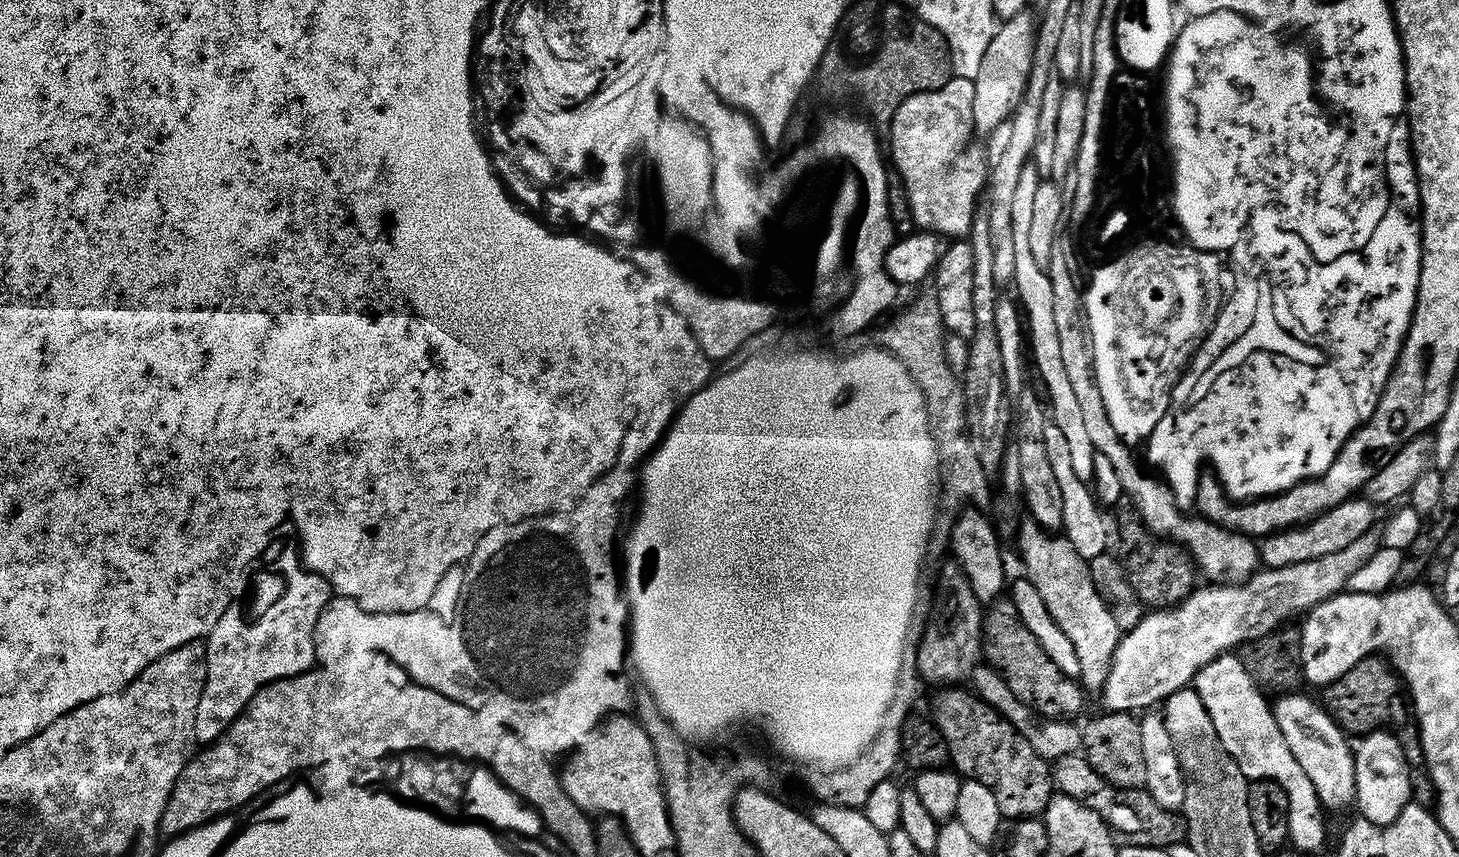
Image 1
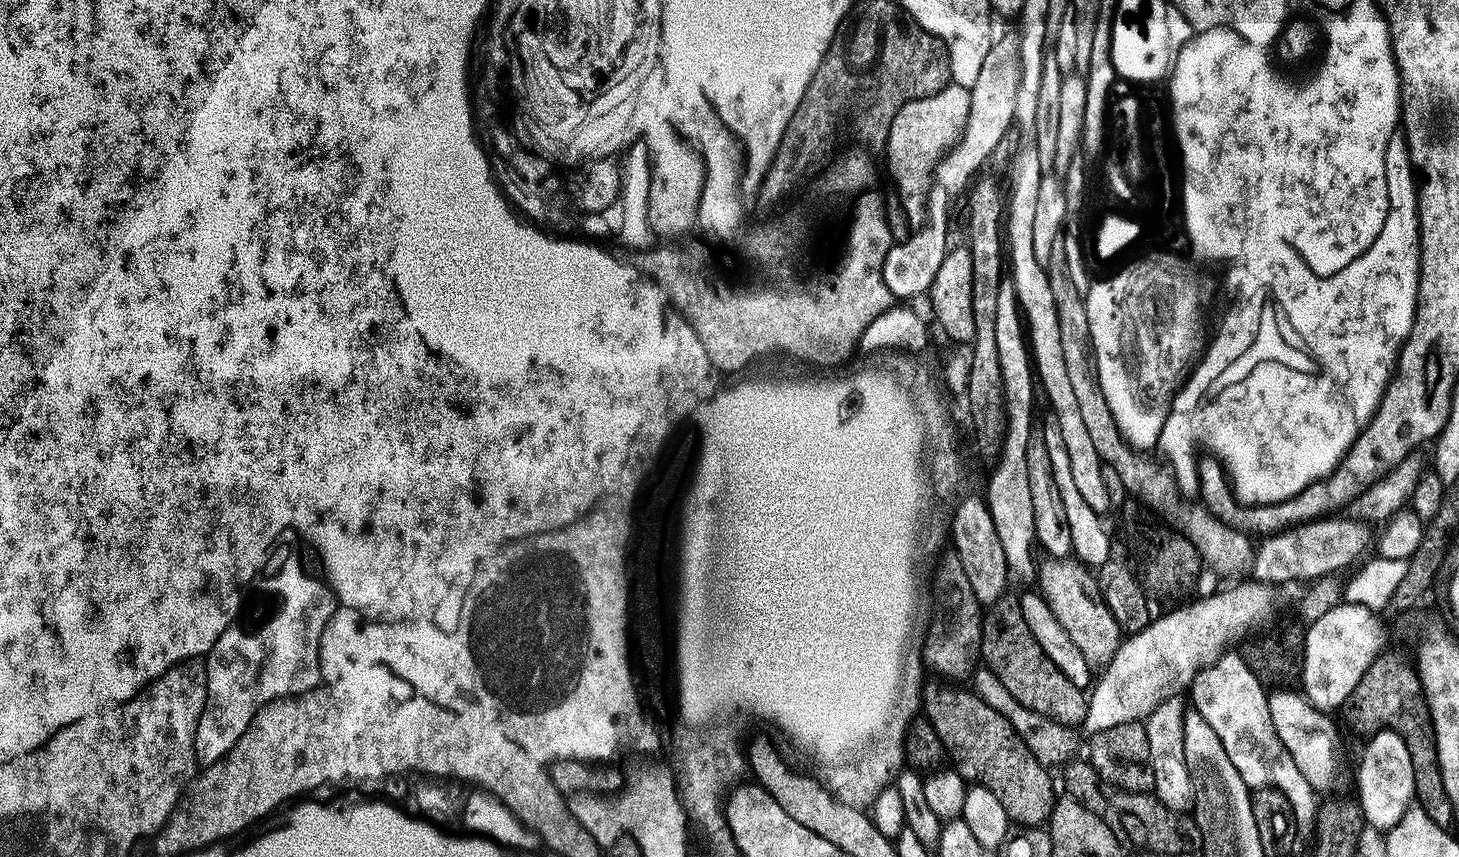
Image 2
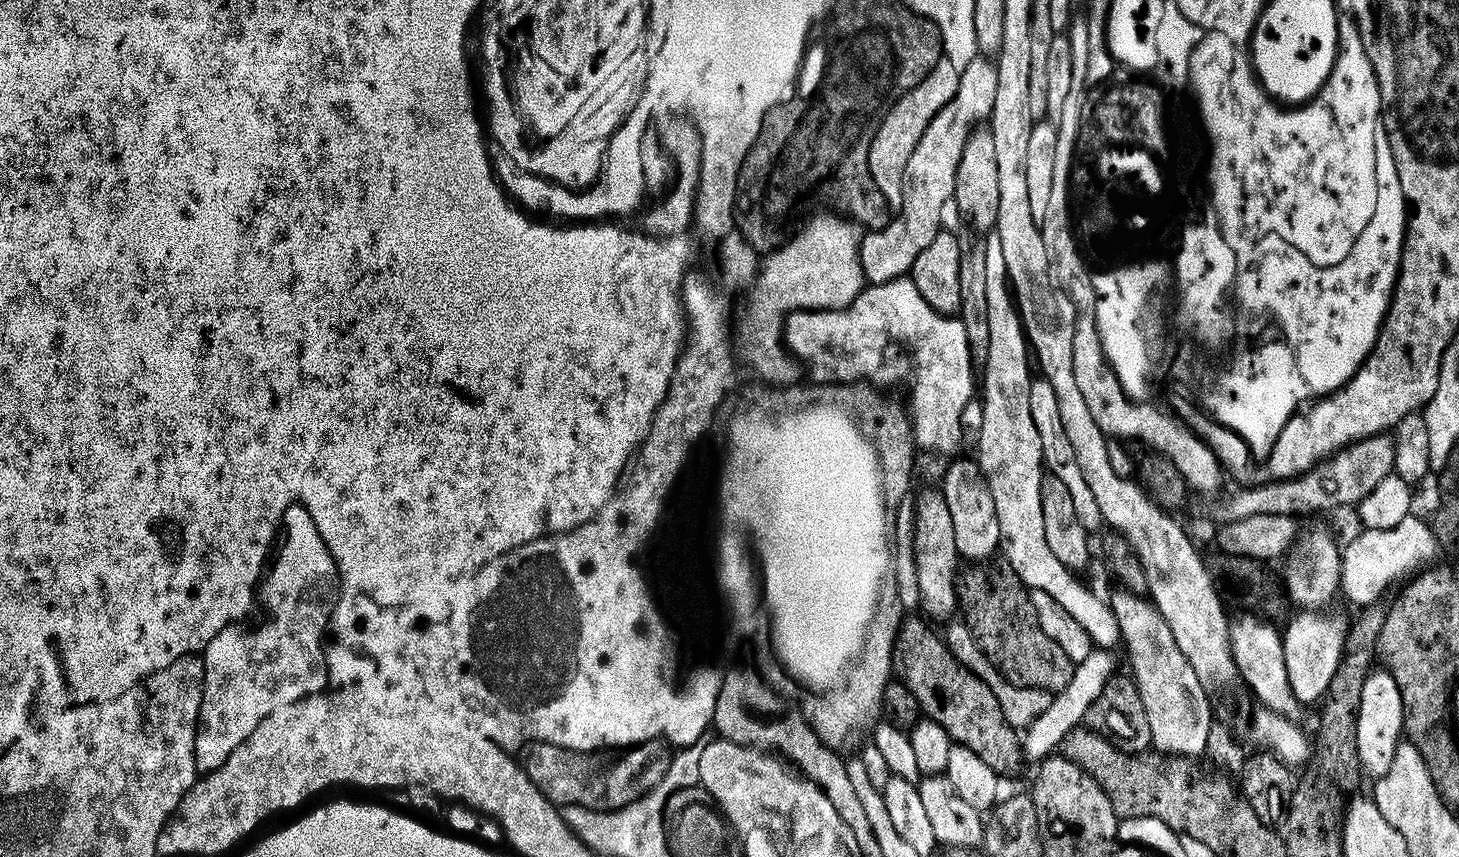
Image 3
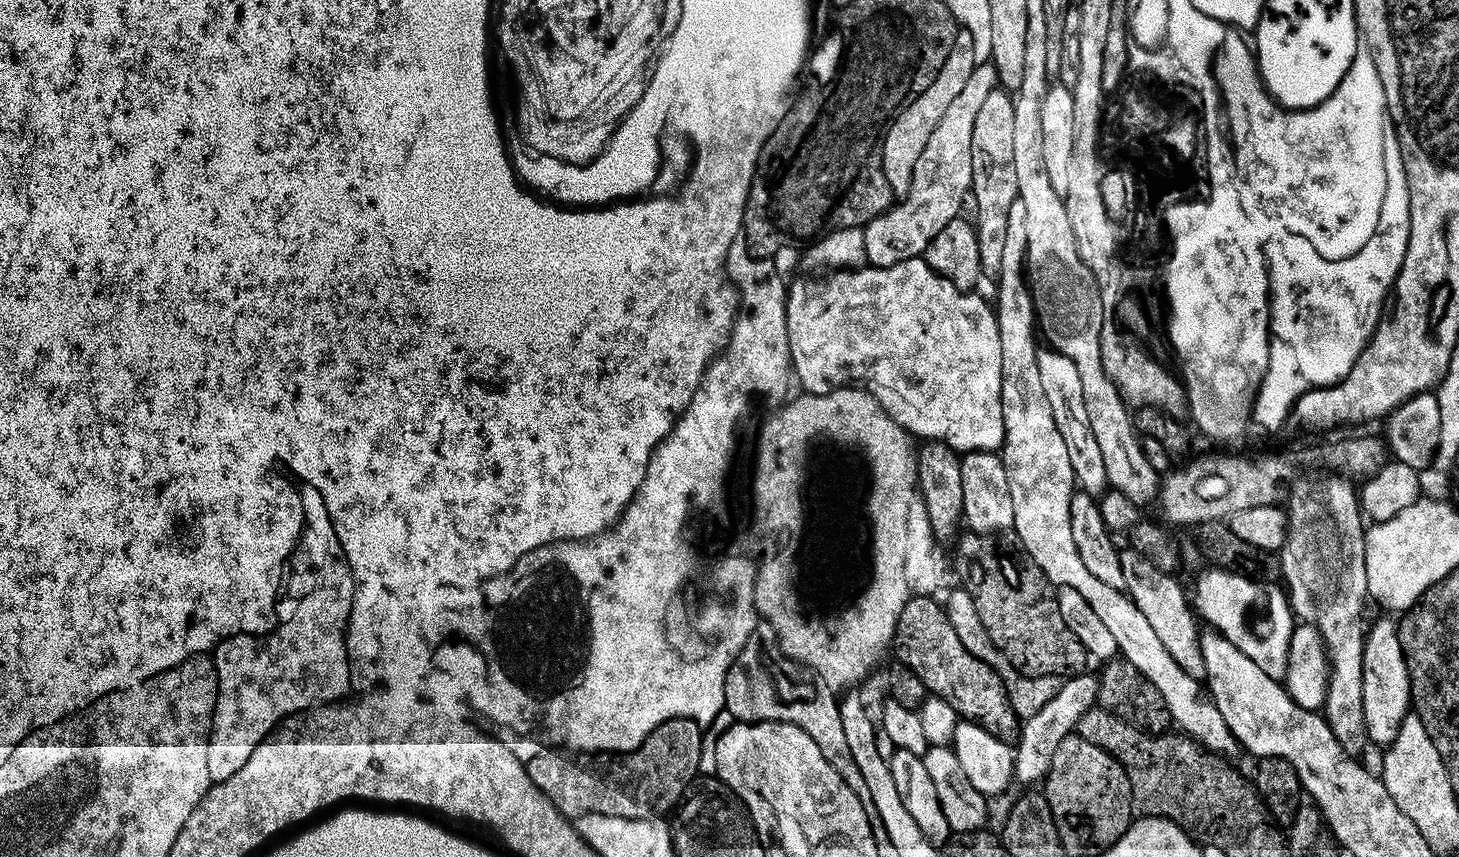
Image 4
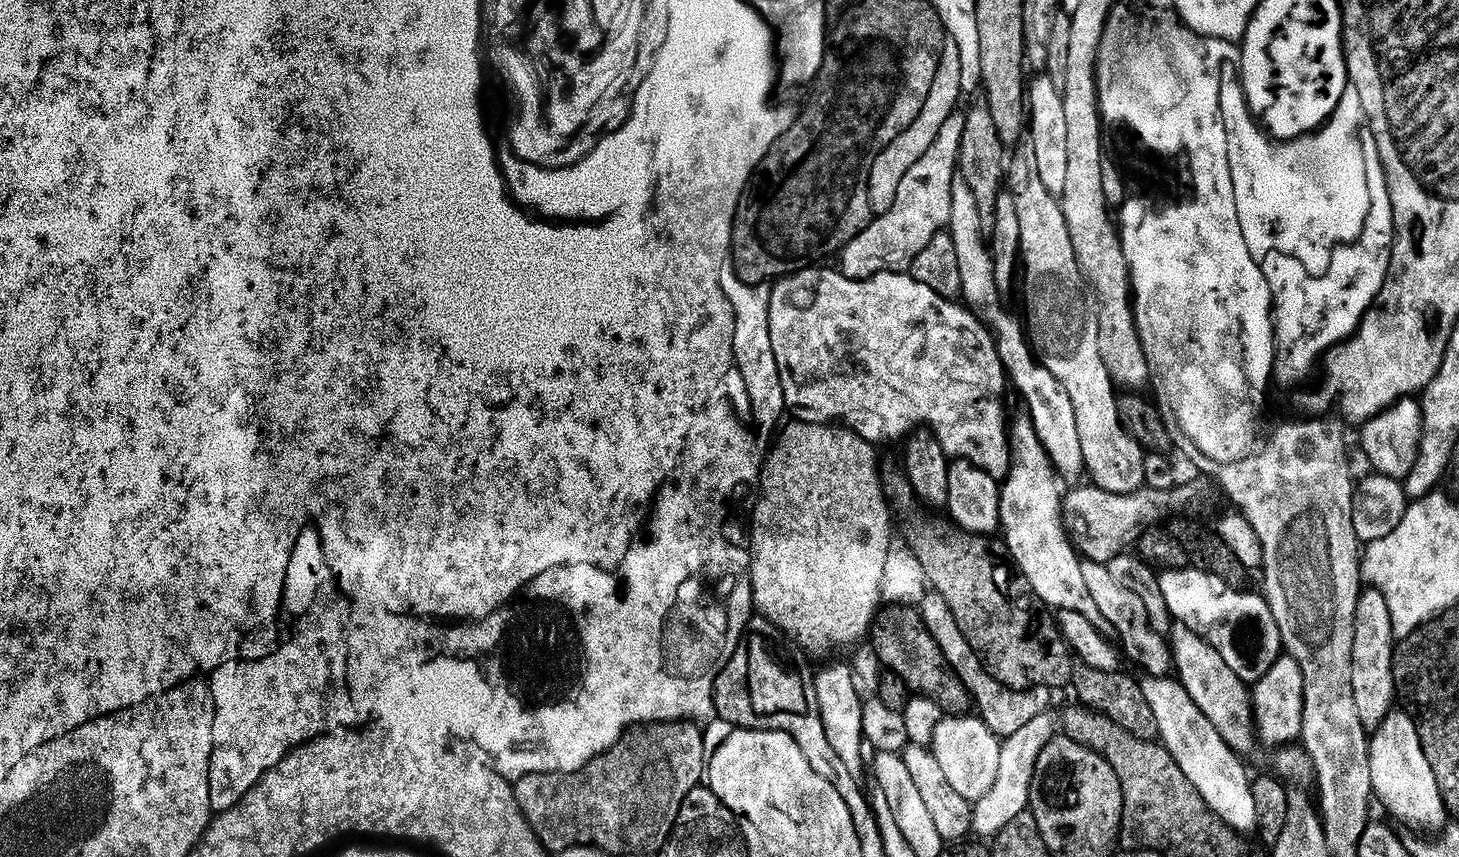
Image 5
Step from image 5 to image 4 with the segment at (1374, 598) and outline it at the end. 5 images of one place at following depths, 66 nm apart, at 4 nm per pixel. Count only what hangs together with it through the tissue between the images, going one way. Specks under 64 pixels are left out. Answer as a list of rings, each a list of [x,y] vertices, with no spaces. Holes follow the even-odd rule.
[[[1390,618],[1378,621],[1372,628],[1369,627],[1365,637],[1364,658],[1363,658],[1363,712],[1365,735],[1367,739],[1372,741],[1382,748],[1392,744],[1407,716],[1410,708],[1410,685],[1408,675],[1406,674],[1405,662],[1401,659],[1402,647],[1397,641],[1396,624]]]

